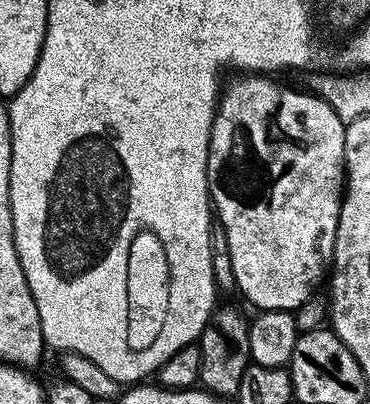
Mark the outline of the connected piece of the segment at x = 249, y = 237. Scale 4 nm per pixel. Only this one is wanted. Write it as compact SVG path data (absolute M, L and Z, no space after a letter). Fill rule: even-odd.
M247 73L236 83L226 84L217 103L215 120L211 126L211 144L207 150L207 189L213 204L217 223L223 226L223 235L227 238L227 255L231 258L231 275L243 295L260 295L263 299L292 299L295 305L302 305L316 294L319 282L324 282L332 264L333 245L337 237L337 221L343 204L345 190L345 124L333 113L333 109L318 95L306 90L294 91L291 87L282 87L274 83L274 78L259 73Z

